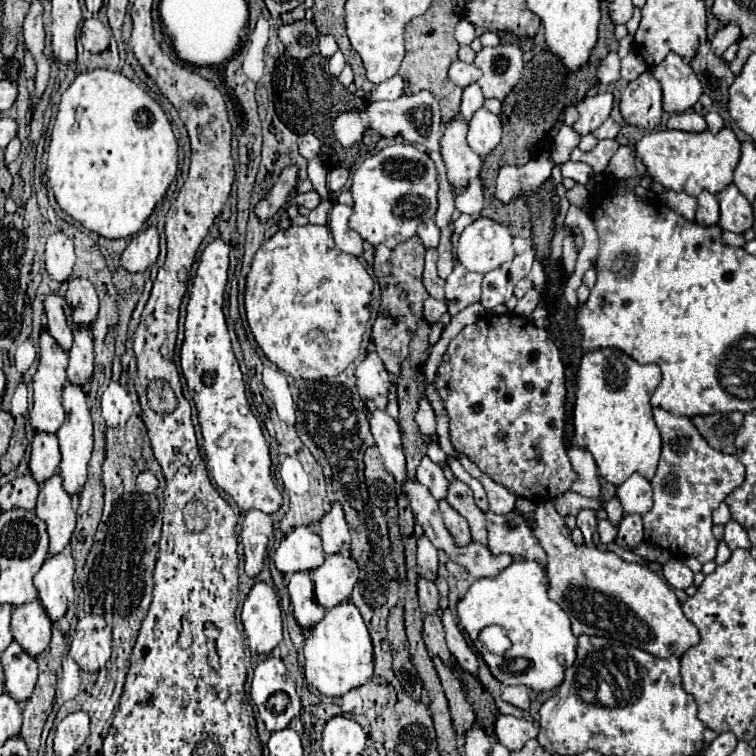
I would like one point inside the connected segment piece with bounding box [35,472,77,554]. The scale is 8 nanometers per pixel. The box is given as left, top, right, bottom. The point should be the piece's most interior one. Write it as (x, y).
(54, 506)

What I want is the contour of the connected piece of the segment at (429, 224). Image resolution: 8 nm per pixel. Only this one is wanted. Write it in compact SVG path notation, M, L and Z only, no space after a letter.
M427 220L427 222L419 224L419 228L417 228L417 236L421 238L421 242L423 242L427 248L437 248L441 230L437 228L435 220Z

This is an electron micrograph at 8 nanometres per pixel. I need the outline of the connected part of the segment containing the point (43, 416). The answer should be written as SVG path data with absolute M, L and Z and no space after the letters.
M41 330L41 334L39 334L39 368L33 378L35 394L33 394L33 408L29 414L29 420L35 430L57 432L65 420L65 410L61 404L63 384L67 380L65 368L67 368L67 352L55 342L55 338L47 330Z

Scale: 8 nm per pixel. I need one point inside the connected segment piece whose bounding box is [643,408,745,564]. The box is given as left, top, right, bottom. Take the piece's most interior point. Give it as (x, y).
(693, 479)

